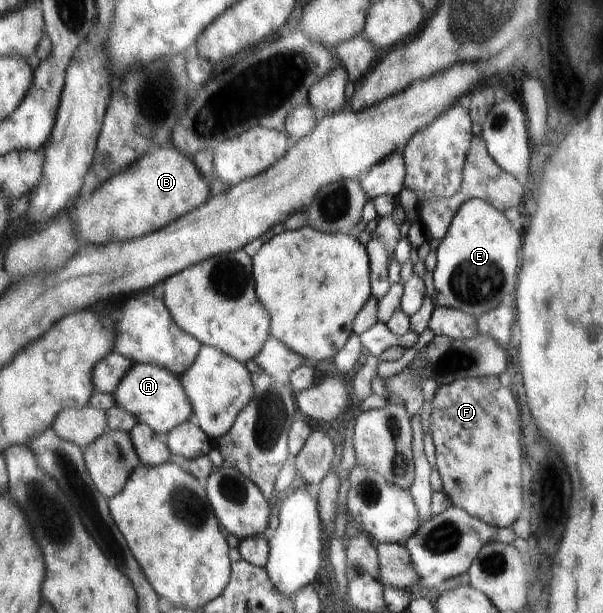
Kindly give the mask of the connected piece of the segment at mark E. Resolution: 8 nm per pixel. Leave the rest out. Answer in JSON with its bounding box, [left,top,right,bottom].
[432,198,521,319]

